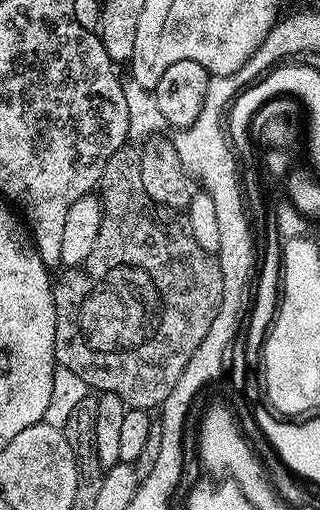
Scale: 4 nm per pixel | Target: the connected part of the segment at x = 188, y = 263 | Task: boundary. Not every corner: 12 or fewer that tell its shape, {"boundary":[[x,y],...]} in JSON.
{"boundary":[[138,149],[56,277],[54,361],[160,409],[222,313],[221,265],[149,213]]}

